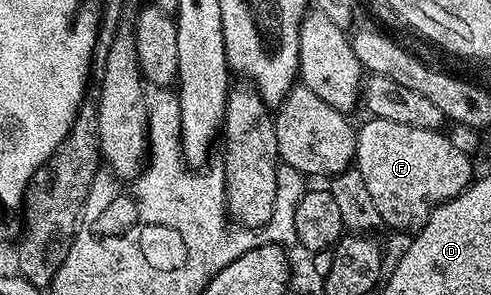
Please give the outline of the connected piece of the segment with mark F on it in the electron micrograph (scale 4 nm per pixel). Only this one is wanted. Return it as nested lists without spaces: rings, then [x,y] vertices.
[[[368,118],[365,121],[364,125],[359,125],[356,134],[354,167],[362,174],[366,182],[366,191],[374,201],[374,207],[385,225],[389,224],[400,232],[415,234],[428,220],[433,208],[453,200],[472,183],[473,161],[458,150],[443,131],[435,128],[422,130],[418,126],[402,126],[402,122],[386,122],[375,118]]]

